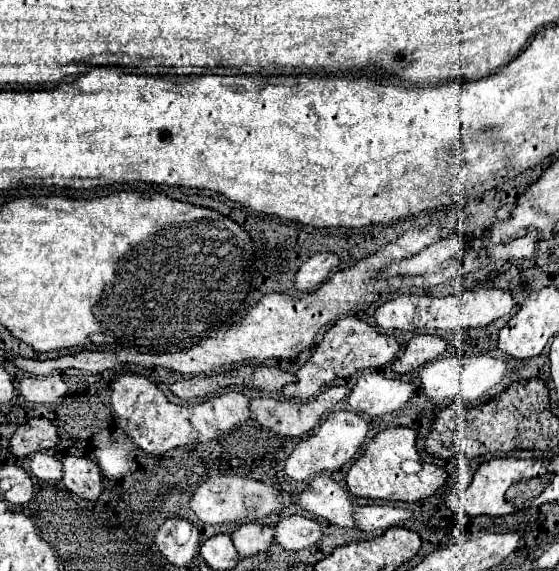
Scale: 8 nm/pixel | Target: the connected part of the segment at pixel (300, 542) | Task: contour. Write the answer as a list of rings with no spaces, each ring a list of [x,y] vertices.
[[[290,515],[284,517],[276,529],[274,539],[290,551],[302,551],[308,547],[314,547],[322,539],[324,531],[322,525],[316,519],[304,517],[304,515]]]

